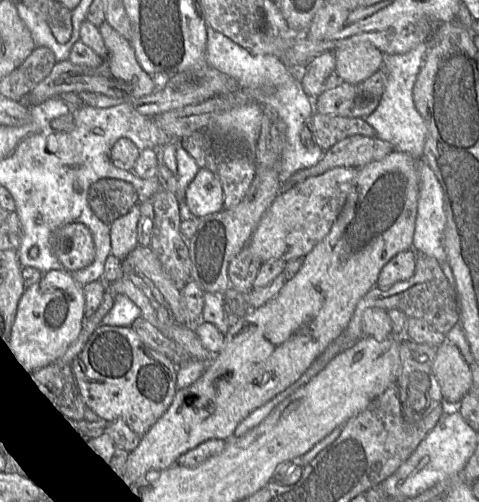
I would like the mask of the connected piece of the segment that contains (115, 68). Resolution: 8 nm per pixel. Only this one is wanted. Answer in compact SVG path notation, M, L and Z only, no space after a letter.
M107 21L101 24L99 31L107 49L107 54L100 66L90 68L75 65L69 59L56 62L50 74L37 84L24 97L23 101L18 102L23 102L26 106L31 107L66 92L102 94L112 98L133 101L155 92L156 86L153 77L139 65L130 41L113 29Z

